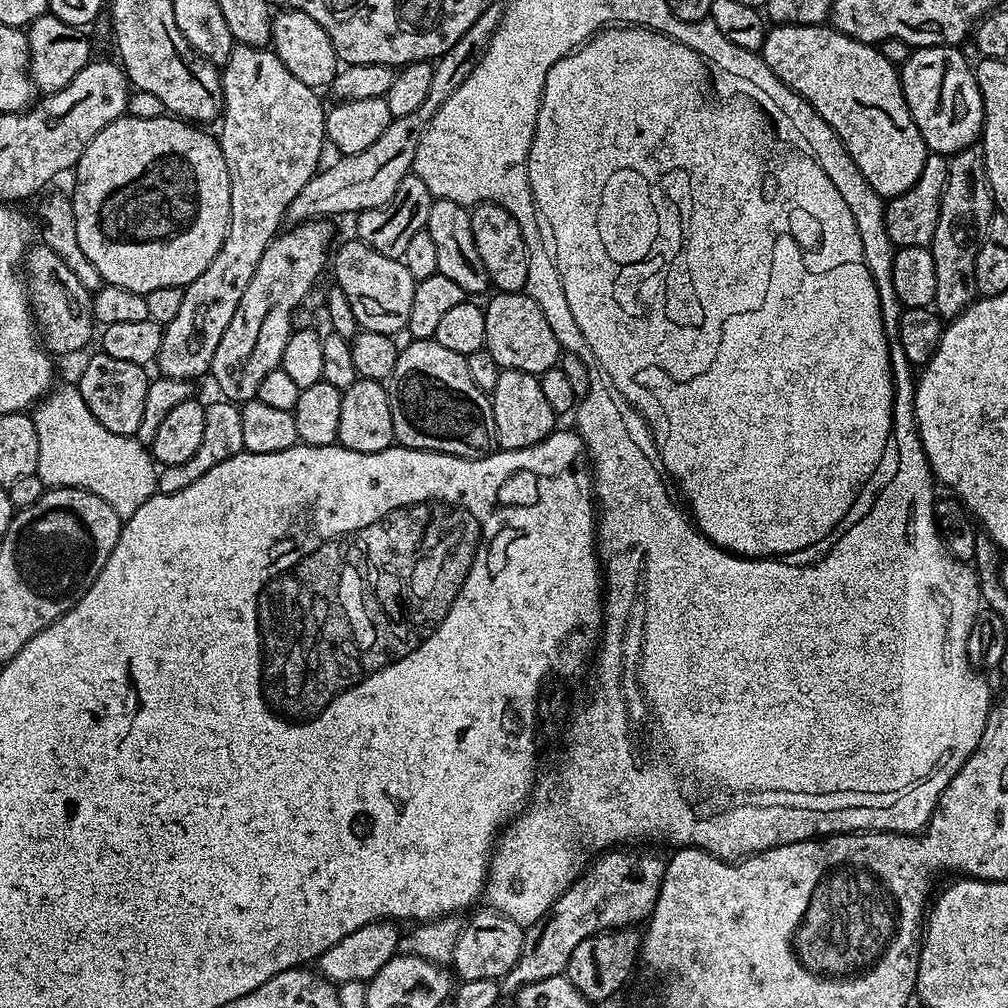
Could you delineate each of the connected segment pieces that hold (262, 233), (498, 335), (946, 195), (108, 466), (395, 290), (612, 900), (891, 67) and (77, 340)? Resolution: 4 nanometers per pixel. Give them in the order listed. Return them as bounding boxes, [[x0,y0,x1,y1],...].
[[155,44,326,382],[483,292,562,376],[930,147,990,318],[31,383,158,518],[334,238,416,334],[502,850,666,994],[762,23,930,197],[22,242,94,357]]

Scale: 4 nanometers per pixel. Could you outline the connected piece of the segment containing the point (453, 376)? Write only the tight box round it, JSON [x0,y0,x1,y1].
[387,338,497,460]

